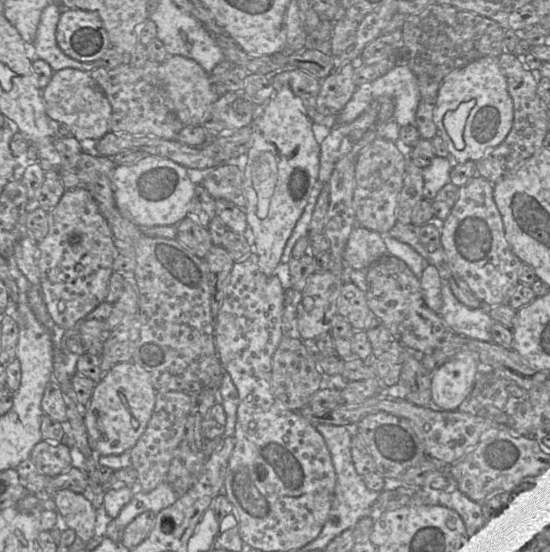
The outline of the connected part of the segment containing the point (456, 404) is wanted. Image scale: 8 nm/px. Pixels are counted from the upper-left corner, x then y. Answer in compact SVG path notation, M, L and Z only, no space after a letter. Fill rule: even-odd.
M459 352L444 362L432 375L432 404L446 411L459 409L469 397L480 369L472 352Z

